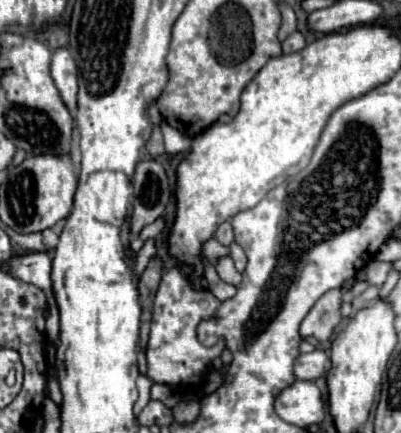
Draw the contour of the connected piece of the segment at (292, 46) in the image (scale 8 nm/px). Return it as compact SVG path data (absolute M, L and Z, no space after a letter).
M295 30L285 42L283 42L283 54L293 54L293 52L299 52L303 46L305 46L307 42L305 42L305 36L303 36L303 32L299 32L299 30Z

